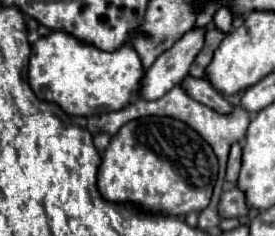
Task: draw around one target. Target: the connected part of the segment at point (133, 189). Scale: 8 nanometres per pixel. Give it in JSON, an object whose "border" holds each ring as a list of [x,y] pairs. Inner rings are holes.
{"border":[[[143,117],[129,121],[111,137],[97,173],[97,185],[101,195],[113,203],[129,201],[153,213],[183,217],[209,205],[217,169],[211,145],[189,125],[171,117]]]}

